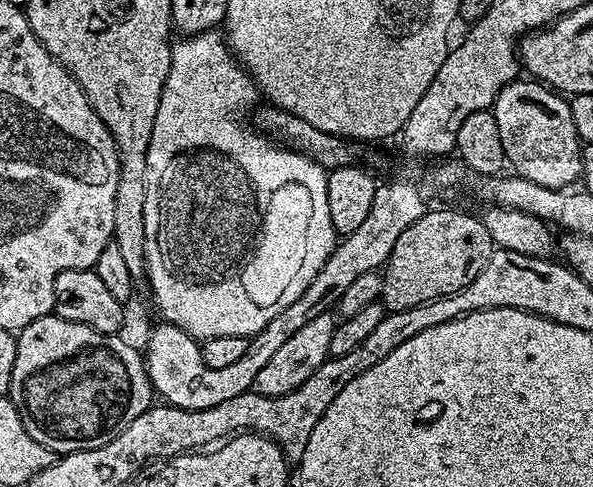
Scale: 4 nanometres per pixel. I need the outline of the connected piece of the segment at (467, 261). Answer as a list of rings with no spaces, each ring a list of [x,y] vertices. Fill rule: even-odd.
[[[425,209],[424,215],[394,244],[394,252],[390,252],[387,262],[382,267],[382,277],[384,283],[380,292],[379,301],[382,303],[385,311],[401,310],[402,308],[414,308],[415,306],[425,306],[430,300],[441,298],[447,294],[453,294],[461,290],[490,260],[494,245],[489,232],[483,226],[481,219],[475,214],[463,214],[460,210],[432,210]]]

